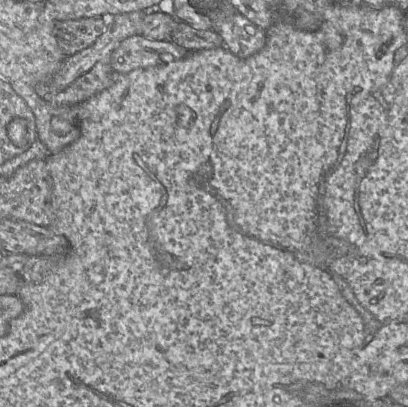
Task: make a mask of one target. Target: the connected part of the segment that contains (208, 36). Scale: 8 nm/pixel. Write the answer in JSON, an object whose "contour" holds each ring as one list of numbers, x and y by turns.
{"contour":[[178,21,170,40,188,52,209,50,223,46,222,37,214,30,196,29,182,21]]}

